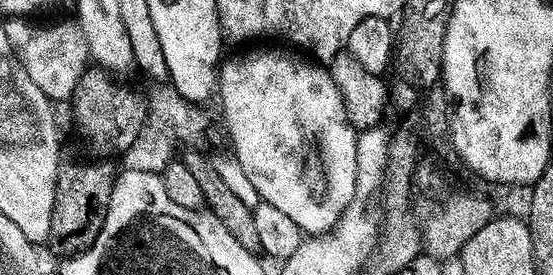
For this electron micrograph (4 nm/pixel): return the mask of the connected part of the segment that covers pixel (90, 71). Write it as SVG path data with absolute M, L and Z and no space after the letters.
M88 66L78 78L70 99L76 132L84 139L85 146L93 152L91 155L96 158L123 156L147 122L148 101L145 93L135 92L116 80L119 79L102 67Z

